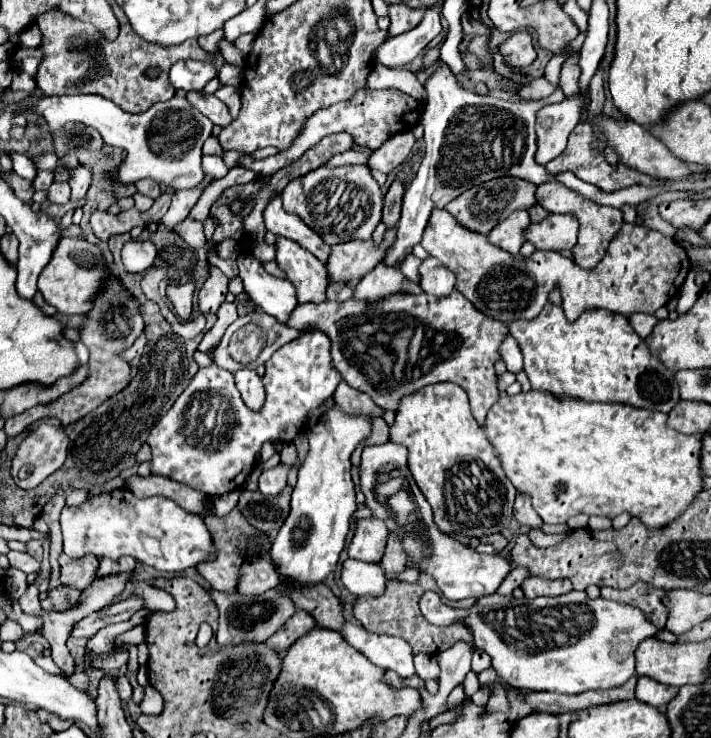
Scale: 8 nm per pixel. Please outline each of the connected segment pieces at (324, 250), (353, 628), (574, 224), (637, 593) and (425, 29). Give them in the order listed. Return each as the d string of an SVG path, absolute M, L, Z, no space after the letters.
M276 197L274 201L268 203L268 207L264 211L264 221L266 221L266 229L270 233L296 241L300 247L304 247L306 251L310 251L312 255L316 255L322 263L328 261L330 245L326 245L320 239L320 235L316 235L308 225L304 225L298 215L294 215L294 213L288 215L282 209L280 197Z
M346 621L344 629L340 629L340 635L346 639L346 643L366 655L374 665L382 669L392 669L404 679L416 673L412 663L412 649L404 639L376 635L366 631L362 625L350 621Z
M548 215L544 221L530 225L524 235L536 249L568 251L576 245L578 221L572 215Z
M636 583L630 589L612 589L612 587L604 587L602 589L602 597L604 599L612 599L612 601L622 601L622 603L630 603L638 609L642 609L646 613L646 617L658 625L658 629L664 629L666 619L668 619L668 611L664 605L664 595L666 591L660 591L656 587L652 587L650 583Z
M440 7L426 9L426 15L418 27L414 27L408 33L390 37L386 43L382 43L374 53L374 63L386 67L404 67L410 61L414 61L442 29L438 11Z

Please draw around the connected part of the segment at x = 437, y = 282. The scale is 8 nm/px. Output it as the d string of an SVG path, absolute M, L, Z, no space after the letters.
M426 257L420 265L420 287L424 293L442 297L454 289L454 273L446 269L436 257Z

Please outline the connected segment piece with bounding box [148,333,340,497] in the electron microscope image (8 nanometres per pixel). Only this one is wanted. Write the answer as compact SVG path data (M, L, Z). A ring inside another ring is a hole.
M310 333L308 337L300 335L272 355L264 375L266 403L258 413L242 403L234 376L212 361L212 365L198 369L174 407L150 431L150 473L174 479L210 497L220 497L226 491L232 491L232 487L240 489L244 479L232 479L232 471L250 473L258 463L262 443L286 443L300 435L308 411L320 407L324 399L330 399L338 383L340 373L332 367L330 339L324 333ZM210 411L214 413L212 423L208 423Z

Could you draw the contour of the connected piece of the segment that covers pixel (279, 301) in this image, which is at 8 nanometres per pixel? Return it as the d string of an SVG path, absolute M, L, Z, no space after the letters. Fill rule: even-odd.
M250 253L238 257L238 269L248 297L256 301L264 313L276 317L280 323L288 323L298 305L296 287L292 287L292 281L268 275L262 263Z

